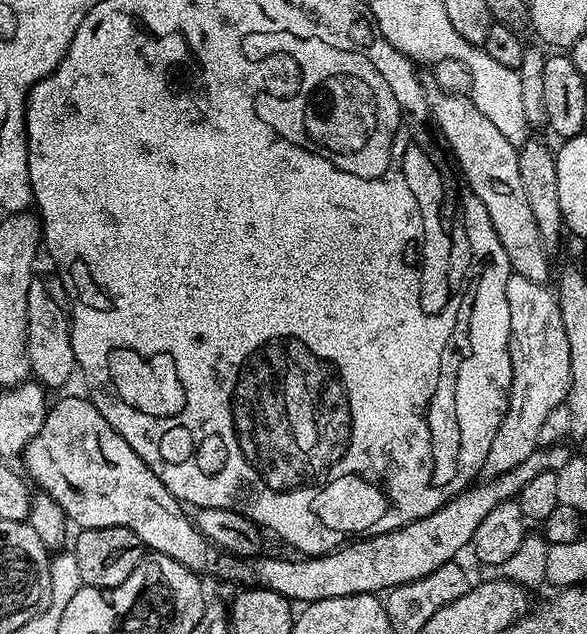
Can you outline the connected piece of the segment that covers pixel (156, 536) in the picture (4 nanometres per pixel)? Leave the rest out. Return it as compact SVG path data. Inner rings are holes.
M86 396L63 397L56 405L54 402L48 408L45 423L41 431L37 431L37 435L25 447L21 454L21 462L23 461L22 468L26 476L32 482L35 480L39 484L38 488L49 494L63 508L68 522L75 524L76 521L79 529L126 527L129 531L133 531L133 535L137 535L137 539L141 539L141 543L148 550L164 553L169 559L181 563L186 569L192 569L197 574L206 575L210 569L215 569L219 565L219 573L227 581L240 581L240 586L243 587L259 586L272 589L292 603L310 603L354 593L379 595L388 589L396 589L398 585L413 583L437 571L437 567L456 560L460 556L458 553L470 546L477 527L481 527L481 519L485 519L485 515L489 515L493 507L497 507L502 501L518 498L521 487L525 487L525 483L530 483L535 476L563 471L571 461L571 453L566 449L567 447L566 444L560 443L532 448L529 459L521 459L517 467L496 477L472 484L446 501L437 511L408 525L402 525L399 529L378 533L376 537L364 536L362 539L352 540L329 553L295 559L299 561L282 561L279 557L264 556L254 563L230 555L221 556L220 550L199 534L189 513L186 513L188 510L169 491L169 487L165 487L165 483L161 483L161 479L157 479L157 475L149 471L141 455L137 455L133 447L129 447L129 443L125 443L125 439L121 439L121 435L117 435L113 427L109 427L105 415L101 415L101 411L97 411L95 404Z

